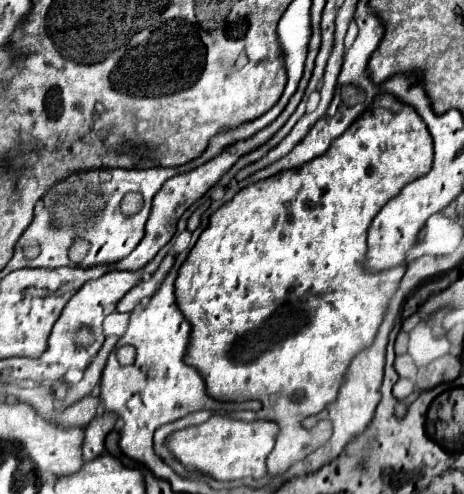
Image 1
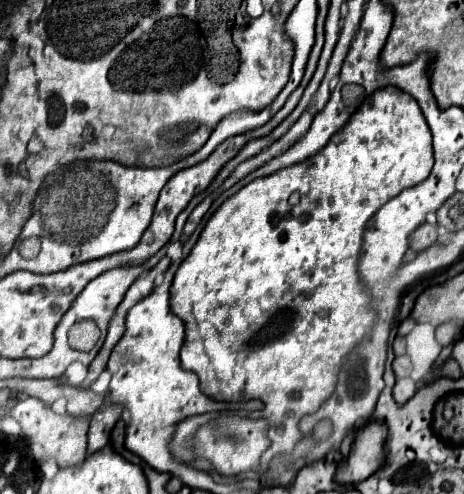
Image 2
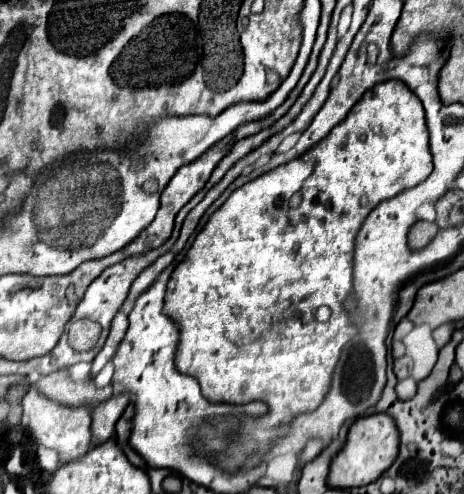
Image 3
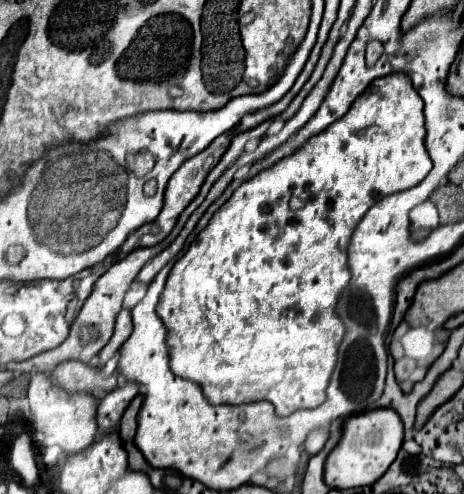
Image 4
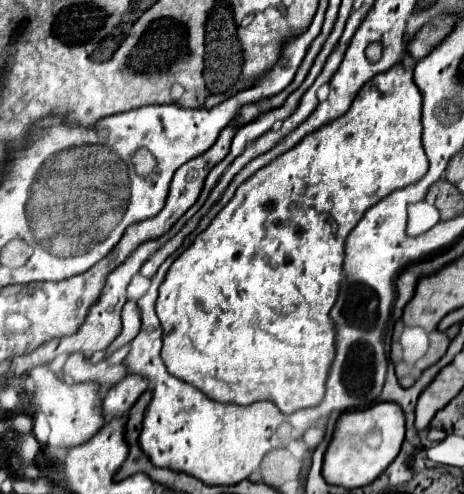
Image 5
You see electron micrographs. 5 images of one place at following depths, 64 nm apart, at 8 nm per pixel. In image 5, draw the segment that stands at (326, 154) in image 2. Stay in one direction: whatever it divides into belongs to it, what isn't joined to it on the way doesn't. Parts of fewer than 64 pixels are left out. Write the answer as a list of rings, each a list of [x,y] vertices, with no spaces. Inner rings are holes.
[[[404,64],[392,66],[392,70],[380,72],[374,76],[374,80],[368,80],[358,96],[354,98],[352,106],[346,114],[336,118],[334,122],[324,124],[322,128],[308,134],[300,144],[296,144],[292,150],[288,150],[284,156],[278,156],[268,166],[260,168],[256,174],[252,174],[240,188],[236,190],[234,198],[228,202],[228,206],[212,220],[212,224],[196,236],[192,246],[188,246],[170,266],[164,282],[160,284],[160,296],[156,302],[156,314],[162,322],[162,360],[166,364],[166,370],[174,374],[176,378],[196,386],[206,396],[218,402],[232,402],[232,404],[252,404],[260,400],[274,402],[284,414],[292,414],[300,408],[318,406],[324,398],[324,384],[328,378],[328,370],[334,360],[334,324],[330,318],[330,308],[336,302],[338,286],[344,280],[342,260],[344,260],[344,242],[350,230],[360,222],[364,212],[372,208],[378,200],[388,196],[390,192],[410,186],[418,182],[428,172],[428,160],[422,148],[422,96],[412,80],[412,68],[404,68]]]

